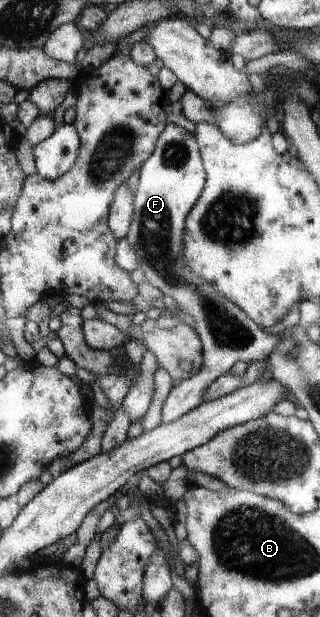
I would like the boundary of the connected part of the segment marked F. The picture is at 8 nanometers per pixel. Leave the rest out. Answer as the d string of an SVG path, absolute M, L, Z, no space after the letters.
M168 124L166 130L159 136L154 154L140 167L138 172L137 190L134 192L134 212L132 222L125 236L128 244L132 246L132 250L138 256L136 269L144 274L145 282L152 284L154 288L162 290L165 297L175 300L179 310L183 314L190 314L194 319L195 331L199 333L203 343L204 366L200 368L200 372L191 379L174 384L168 394L161 410L161 424L170 424L174 420L180 420L182 416L198 407L204 400L204 392L219 378L230 372L230 368L236 362L260 362L266 361L272 352L276 351L276 346L282 342L284 336L272 334L260 327L252 320L251 317L238 308L231 300L228 300L224 294L220 294L216 288L212 288L212 284L208 284L206 280L202 280L200 276L196 276L188 264L182 258L182 236L184 236L184 222L192 210L192 206L198 202L202 190L204 190L204 182L206 182L206 174L204 174L204 166L199 153L198 144L193 133L189 133L179 125Z

